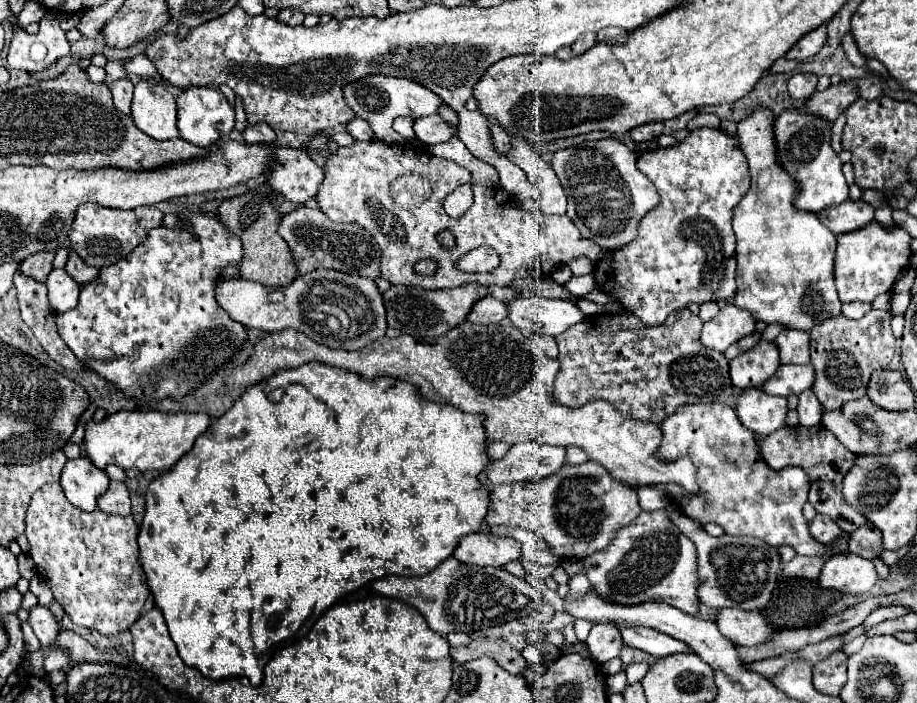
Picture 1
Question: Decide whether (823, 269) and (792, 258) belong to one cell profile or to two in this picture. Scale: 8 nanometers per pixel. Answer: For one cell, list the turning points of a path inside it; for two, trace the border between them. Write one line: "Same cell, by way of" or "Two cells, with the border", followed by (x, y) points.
Same cell, by way of (805, 272)

